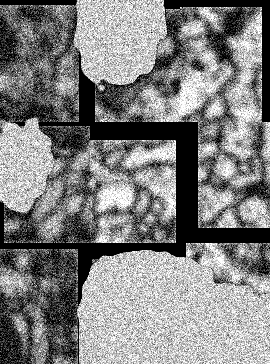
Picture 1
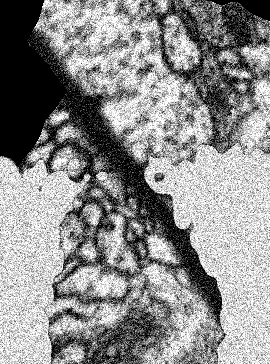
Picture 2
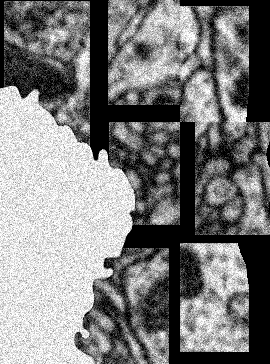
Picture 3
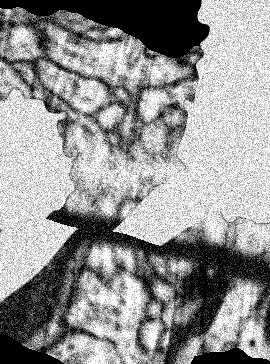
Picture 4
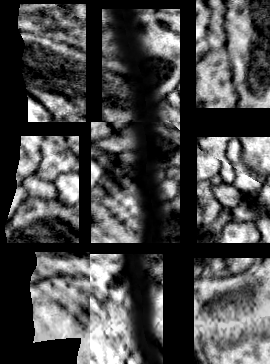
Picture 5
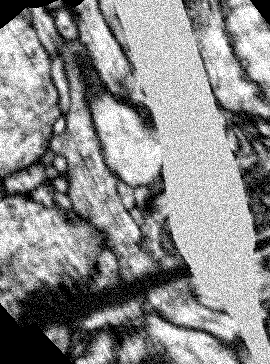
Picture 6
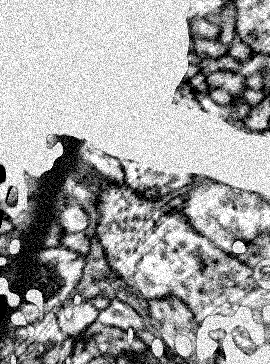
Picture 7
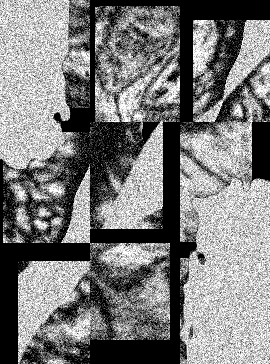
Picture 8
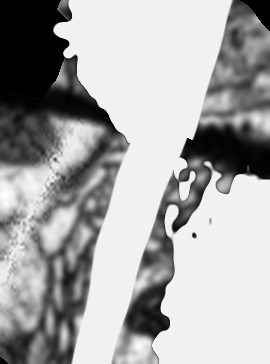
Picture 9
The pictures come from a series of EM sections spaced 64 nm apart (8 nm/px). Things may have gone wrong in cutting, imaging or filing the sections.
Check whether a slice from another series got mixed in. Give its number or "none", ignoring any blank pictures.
6

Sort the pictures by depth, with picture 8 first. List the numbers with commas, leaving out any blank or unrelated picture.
8, 9, 5, 3, 4, 1, 2, 7

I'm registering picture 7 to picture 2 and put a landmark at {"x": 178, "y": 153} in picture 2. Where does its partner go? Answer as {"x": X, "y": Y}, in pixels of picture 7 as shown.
{"x": 131, "y": 231}

